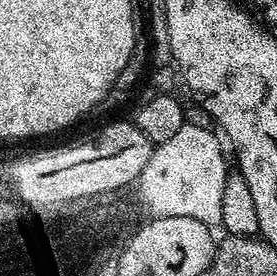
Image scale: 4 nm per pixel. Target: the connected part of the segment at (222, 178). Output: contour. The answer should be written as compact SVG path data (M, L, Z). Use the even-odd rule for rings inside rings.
M185 122L172 138L152 149L135 183L135 200L148 217L187 217L208 226L220 225L222 195L229 169L223 156L222 139L210 130L207 126Z

